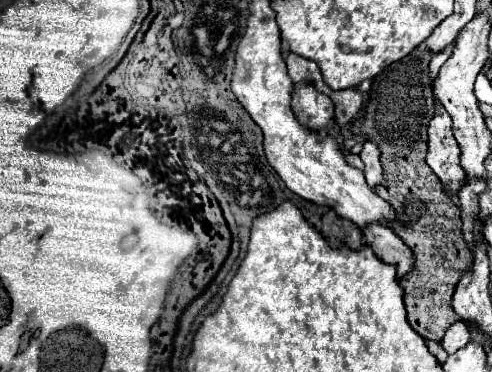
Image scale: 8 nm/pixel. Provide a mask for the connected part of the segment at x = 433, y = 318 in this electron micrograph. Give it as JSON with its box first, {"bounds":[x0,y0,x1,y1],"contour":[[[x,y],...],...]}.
{"bounds":[352,47,472,341],"contour":[[[416,47],[408,57],[388,65],[374,81],[370,89],[370,101],[364,109],[364,117],[352,123],[352,131],[372,143],[378,145],[382,167],[384,167],[384,183],[376,193],[386,199],[396,209],[396,223],[390,225],[402,241],[416,253],[416,267],[400,279],[400,285],[404,289],[404,305],[408,311],[410,325],[424,337],[424,339],[436,339],[442,341],[446,329],[460,321],[456,317],[456,311],[452,309],[452,293],[456,291],[456,285],[460,277],[472,267],[472,251],[468,249],[464,237],[462,237],[462,219],[460,219],[460,207],[452,203],[452,199],[446,195],[440,179],[426,167],[426,153],[428,153],[428,123],[432,121],[432,113],[436,109],[434,89],[432,89],[432,77],[428,63],[432,59],[432,51]]]}

